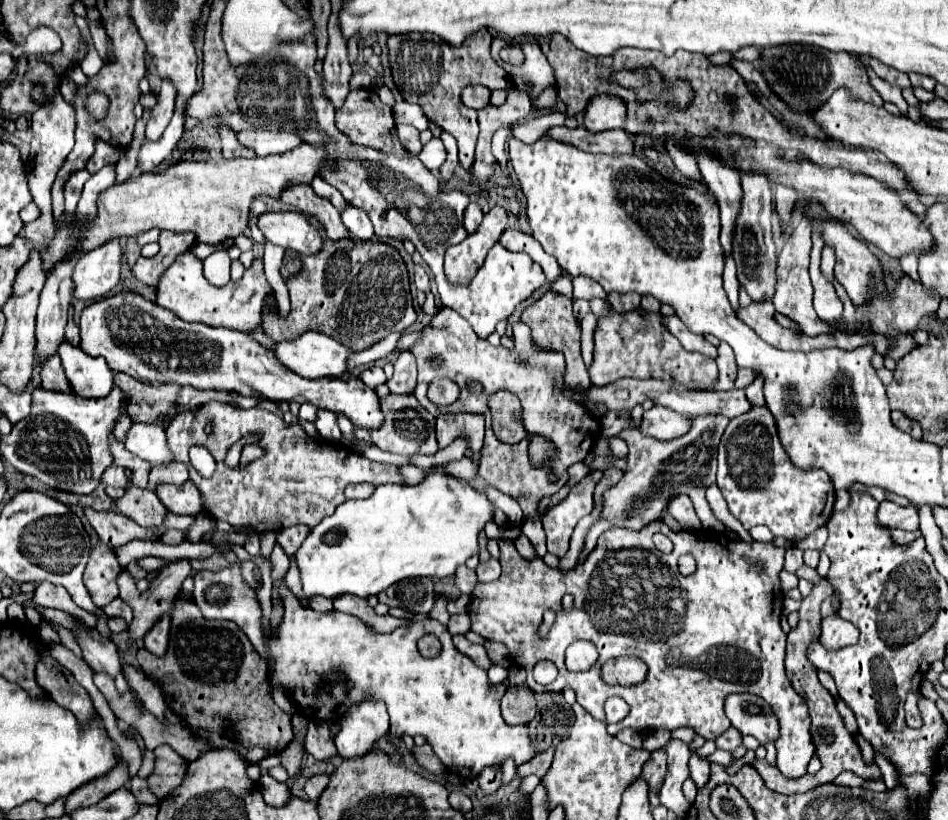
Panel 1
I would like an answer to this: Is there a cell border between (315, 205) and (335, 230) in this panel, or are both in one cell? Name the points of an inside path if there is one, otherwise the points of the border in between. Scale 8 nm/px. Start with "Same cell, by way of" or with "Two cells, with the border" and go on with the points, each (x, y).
Same cell, by way of (325, 218)

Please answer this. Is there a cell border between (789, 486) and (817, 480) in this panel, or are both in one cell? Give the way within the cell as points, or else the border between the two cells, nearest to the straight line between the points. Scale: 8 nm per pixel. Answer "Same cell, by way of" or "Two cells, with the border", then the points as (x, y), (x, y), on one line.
Same cell, by way of (805, 489)

